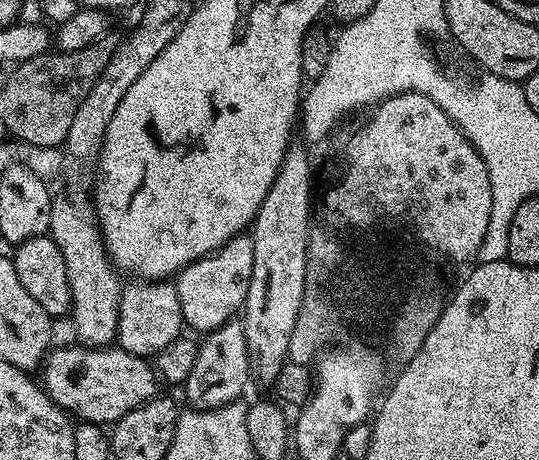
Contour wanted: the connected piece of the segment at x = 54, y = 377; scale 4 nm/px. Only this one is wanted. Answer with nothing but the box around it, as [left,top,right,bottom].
[40,344,160,427]

